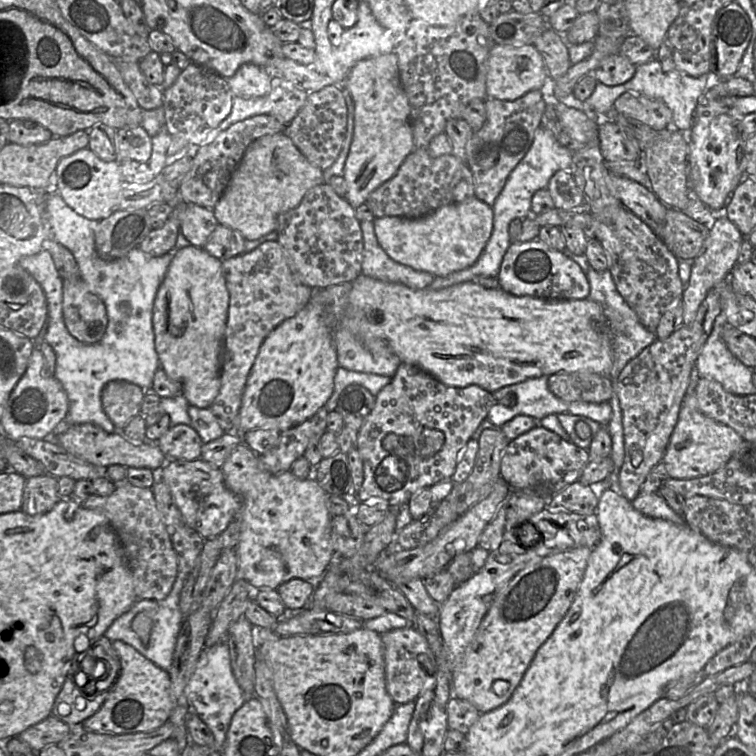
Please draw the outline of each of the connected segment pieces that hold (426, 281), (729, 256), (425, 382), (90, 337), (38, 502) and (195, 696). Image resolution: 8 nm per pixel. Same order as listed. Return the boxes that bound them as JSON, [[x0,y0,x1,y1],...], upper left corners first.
[[361,220,433,289],[683,217,744,325],[357,362,494,508],[43,238,108,343],[20,472,60,516],[185,639,247,751]]

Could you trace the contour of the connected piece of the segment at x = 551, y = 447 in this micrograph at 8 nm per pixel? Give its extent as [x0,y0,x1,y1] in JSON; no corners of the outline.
[501,425,589,499]

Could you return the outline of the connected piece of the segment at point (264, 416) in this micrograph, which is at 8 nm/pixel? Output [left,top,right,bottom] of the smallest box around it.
[232,294,338,433]

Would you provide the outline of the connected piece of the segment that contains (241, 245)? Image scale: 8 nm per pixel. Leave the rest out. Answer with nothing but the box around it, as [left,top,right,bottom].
[203,223,245,260]

